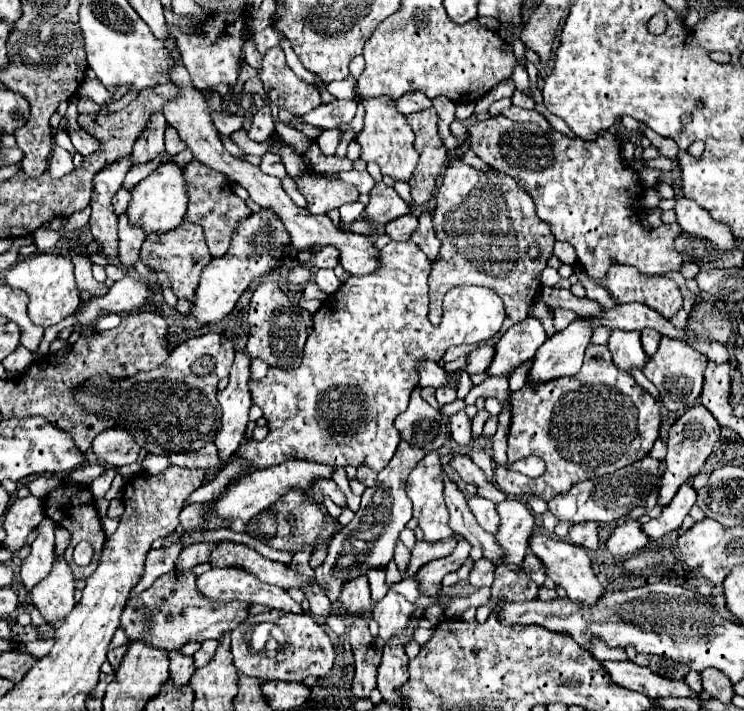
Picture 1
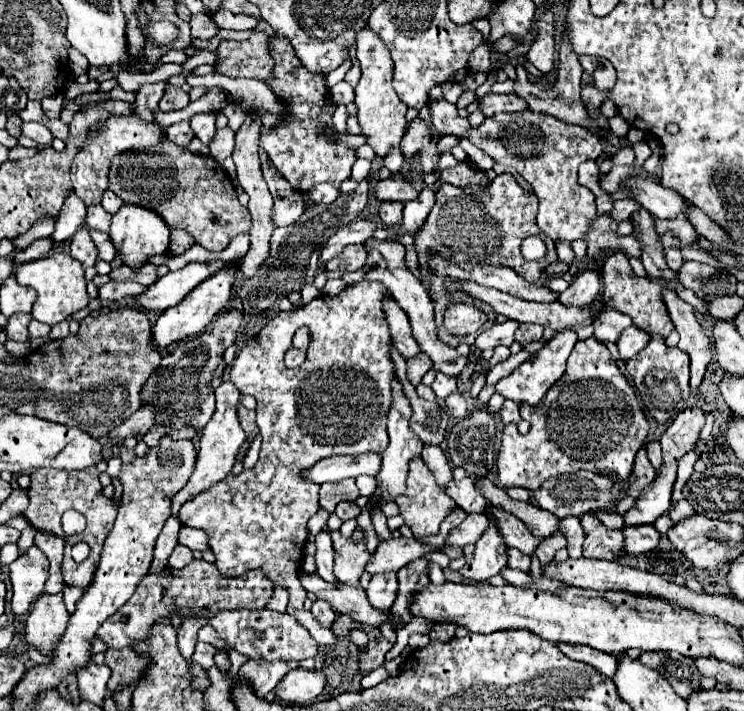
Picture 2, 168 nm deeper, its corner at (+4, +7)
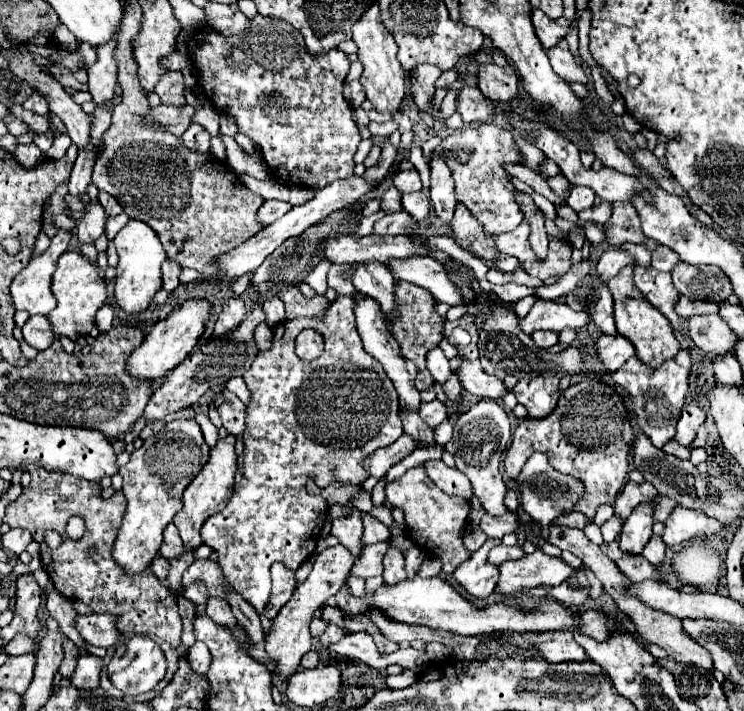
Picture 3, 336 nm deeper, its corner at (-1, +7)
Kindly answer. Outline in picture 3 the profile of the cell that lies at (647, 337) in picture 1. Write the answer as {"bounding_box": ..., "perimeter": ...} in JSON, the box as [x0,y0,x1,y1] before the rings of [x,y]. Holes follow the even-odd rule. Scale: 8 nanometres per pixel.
{"bounding_box":[596,335,636,373],"perimeter":[[[602,335],[596,343],[598,349],[598,359],[604,363],[604,369],[614,373],[618,367],[622,367],[622,363],[626,363],[630,357],[636,355],[634,347],[630,345],[630,341],[626,341],[626,337],[622,335]]]}

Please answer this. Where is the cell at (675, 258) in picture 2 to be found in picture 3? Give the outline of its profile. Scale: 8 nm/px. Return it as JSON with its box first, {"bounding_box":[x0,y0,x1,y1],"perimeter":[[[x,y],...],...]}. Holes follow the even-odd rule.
{"bounding_box":[652,245,680,273],"perimeter":[[[662,245],[652,253],[652,267],[658,269],[658,271],[668,271],[670,273],[678,261],[680,261],[678,253],[674,253],[672,249],[666,249]]]}

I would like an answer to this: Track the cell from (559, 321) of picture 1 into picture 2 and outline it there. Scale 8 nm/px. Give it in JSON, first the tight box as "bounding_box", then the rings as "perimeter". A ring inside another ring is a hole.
{"bounding_box":[559,269,601,307],"perimeter":[[[585,269],[579,273],[573,283],[559,295],[559,301],[567,307],[583,307],[591,305],[597,299],[597,293],[601,289],[599,271],[597,269]]]}

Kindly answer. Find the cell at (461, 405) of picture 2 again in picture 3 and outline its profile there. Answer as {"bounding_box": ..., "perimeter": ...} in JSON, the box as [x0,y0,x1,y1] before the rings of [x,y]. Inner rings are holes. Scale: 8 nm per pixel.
{"bounding_box":[442,375,462,403],"perimeter":[[[452,375],[442,387],[444,387],[446,397],[448,397],[452,403],[460,403],[460,399],[462,399],[462,385],[460,385],[460,381],[458,381],[456,375]]]}

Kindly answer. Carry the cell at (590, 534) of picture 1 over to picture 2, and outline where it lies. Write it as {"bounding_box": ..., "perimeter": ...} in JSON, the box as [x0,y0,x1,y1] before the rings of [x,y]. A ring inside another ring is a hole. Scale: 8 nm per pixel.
{"bounding_box":[581,515,627,559],"perimeter":[[[585,515],[581,517],[581,525],[585,529],[585,541],[583,541],[583,557],[591,559],[619,559],[621,555],[627,555],[623,547],[623,531],[615,531],[605,527],[597,517]]]}

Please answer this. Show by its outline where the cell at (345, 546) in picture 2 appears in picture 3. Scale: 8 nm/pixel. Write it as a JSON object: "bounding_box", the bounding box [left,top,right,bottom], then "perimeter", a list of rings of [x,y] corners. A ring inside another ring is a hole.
{"bounding_box":[330,505,364,561],"perimeter":[[[334,505],[330,507],[330,515],[332,515],[332,535],[338,539],[340,545],[346,545],[354,557],[354,561],[358,561],[364,545],[362,545],[362,519],[360,519],[360,511],[354,507],[344,507],[344,505]]]}

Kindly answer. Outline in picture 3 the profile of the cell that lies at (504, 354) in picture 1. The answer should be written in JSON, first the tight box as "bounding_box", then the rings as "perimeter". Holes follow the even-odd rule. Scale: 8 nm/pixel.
{"bounding_box":[530,331,558,349],"perimeter":[[[534,331],[530,337],[542,349],[548,349],[548,347],[552,347],[552,345],[558,343],[558,335],[554,331]]]}

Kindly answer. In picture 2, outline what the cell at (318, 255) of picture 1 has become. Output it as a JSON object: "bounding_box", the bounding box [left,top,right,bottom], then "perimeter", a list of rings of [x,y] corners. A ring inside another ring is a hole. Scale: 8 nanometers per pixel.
{"bounding_box":[323,219,377,261],"perimeter":[[[357,219],[353,221],[353,225],[347,225],[345,229],[337,231],[323,247],[323,259],[329,261],[333,257],[337,257],[341,253],[341,249],[349,243],[365,243],[365,239],[373,237],[373,231],[377,229],[377,225],[373,221],[367,219]]]}

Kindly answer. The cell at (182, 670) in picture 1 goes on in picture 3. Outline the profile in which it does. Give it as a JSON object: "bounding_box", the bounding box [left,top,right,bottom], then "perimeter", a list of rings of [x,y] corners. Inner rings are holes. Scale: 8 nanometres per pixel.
{"bounding_box":[182,583,208,615],"perimeter":[[[192,583],[192,585],[188,585],[188,587],[182,591],[182,595],[184,595],[188,601],[194,603],[198,615],[206,615],[206,597],[208,597],[206,585]]]}

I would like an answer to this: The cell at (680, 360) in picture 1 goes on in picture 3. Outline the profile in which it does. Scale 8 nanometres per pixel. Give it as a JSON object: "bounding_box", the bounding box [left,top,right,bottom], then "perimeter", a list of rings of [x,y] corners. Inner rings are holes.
{"bounding_box":[610,357,690,449],"perimeter":[[[630,357],[618,371],[610,375],[610,383],[616,387],[624,387],[630,397],[634,399],[634,413],[636,421],[642,427],[642,431],[650,437],[650,441],[660,449],[666,441],[674,439],[676,423],[682,413],[682,407],[686,405],[688,395],[688,377],[690,369],[680,367],[674,359],[664,361],[658,369],[650,369],[636,357]]]}

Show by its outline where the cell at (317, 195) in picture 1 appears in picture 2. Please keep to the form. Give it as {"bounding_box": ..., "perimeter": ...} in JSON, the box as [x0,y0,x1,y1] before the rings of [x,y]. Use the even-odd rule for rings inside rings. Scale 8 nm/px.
{"bounding_box":[261,35,357,193],"perimeter":[[[269,35],[269,53],[275,61],[269,89],[283,105],[285,121],[273,129],[261,129],[261,147],[267,151],[275,169],[291,183],[293,189],[305,193],[317,183],[339,187],[351,175],[351,165],[355,163],[357,155],[355,149],[345,147],[335,139],[331,117],[337,107],[329,99],[327,77],[323,73],[309,73],[297,59],[293,45],[283,35]]]}

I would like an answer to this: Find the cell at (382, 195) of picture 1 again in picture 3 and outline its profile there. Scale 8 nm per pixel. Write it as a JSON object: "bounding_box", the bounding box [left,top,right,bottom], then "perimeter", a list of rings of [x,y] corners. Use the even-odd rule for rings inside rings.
{"bounding_box":[394,169,422,193],"perimeter":[[[416,169],[412,171],[398,171],[394,177],[394,187],[400,193],[416,193],[422,191],[422,183],[420,183],[420,175]]]}

